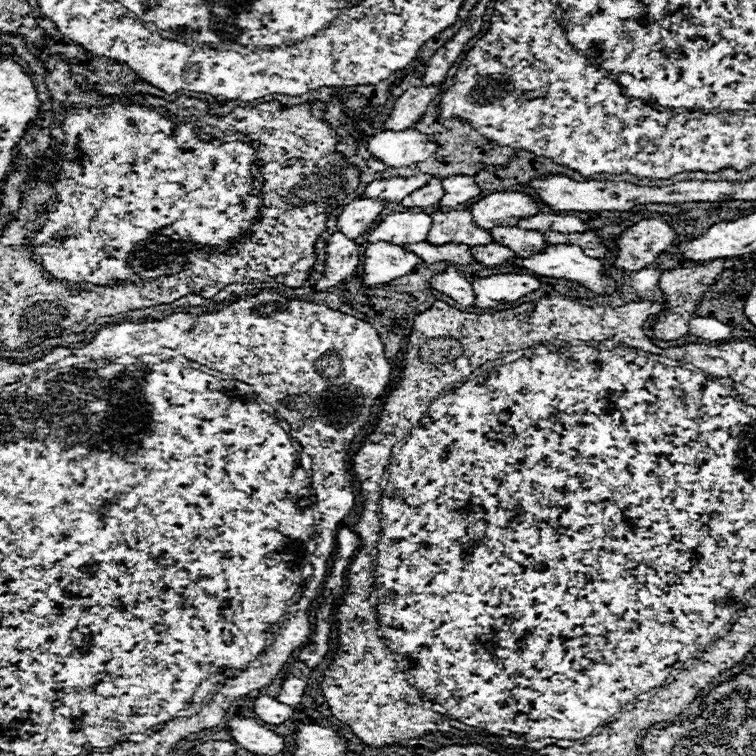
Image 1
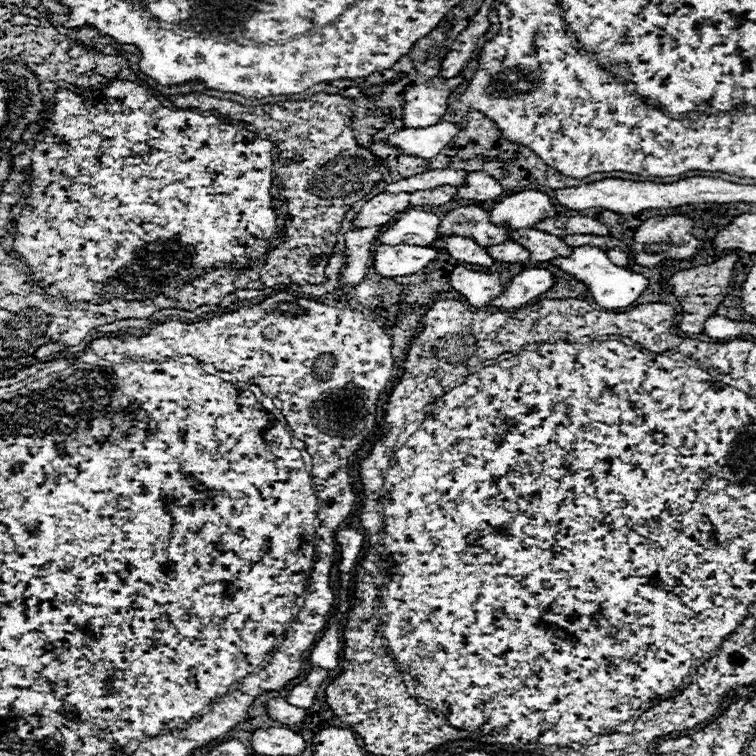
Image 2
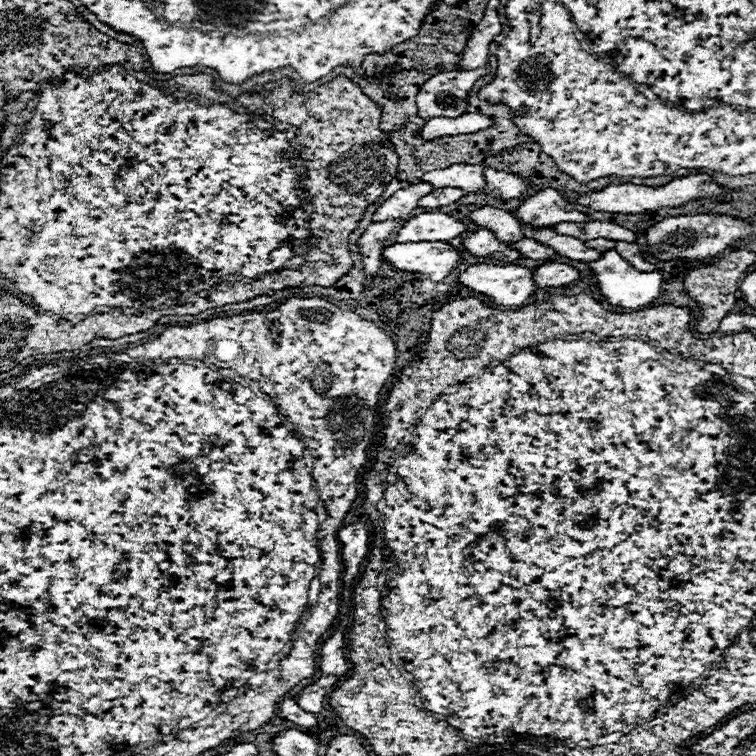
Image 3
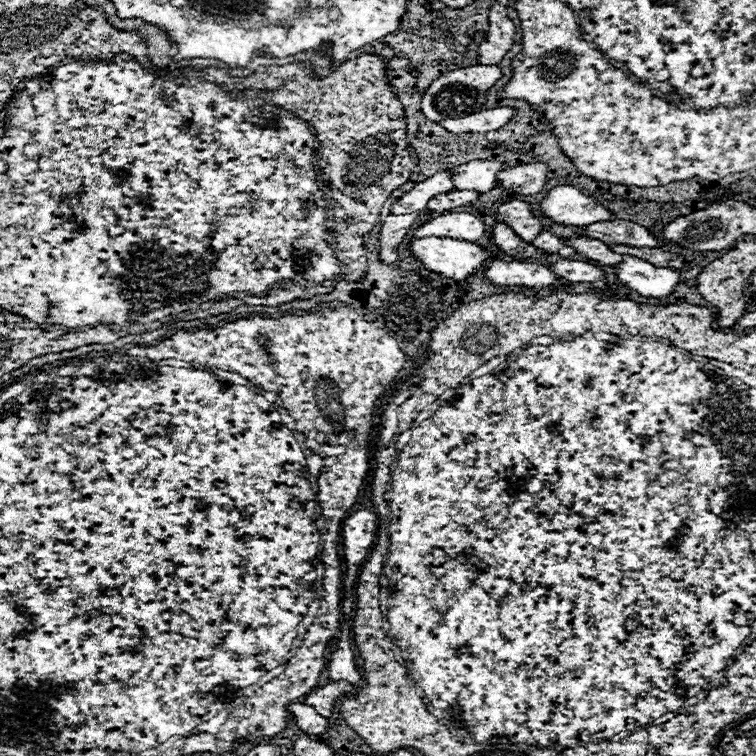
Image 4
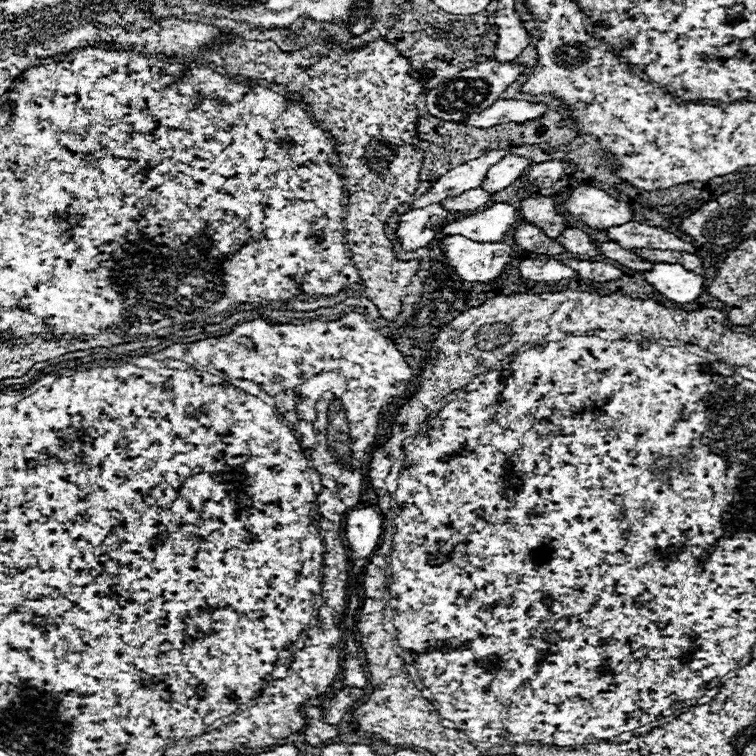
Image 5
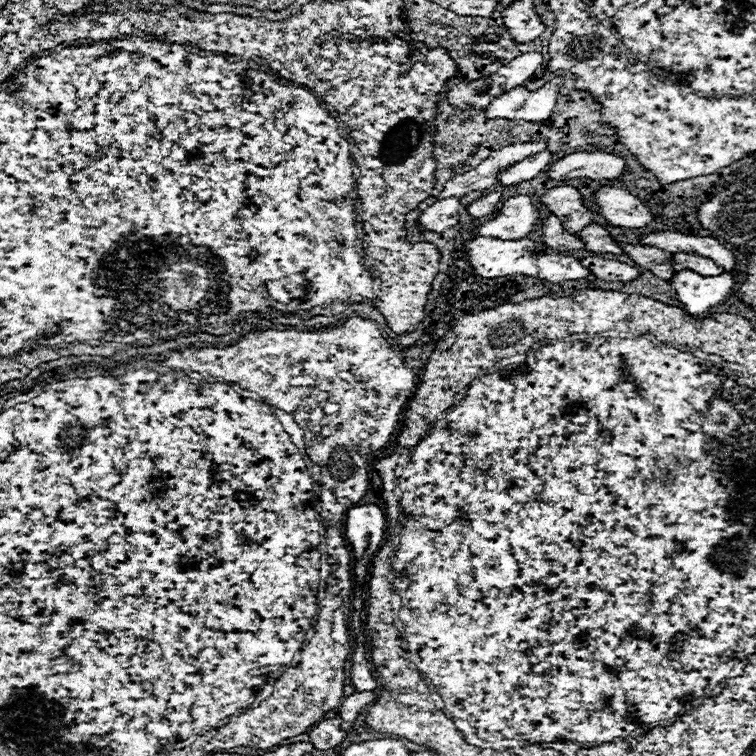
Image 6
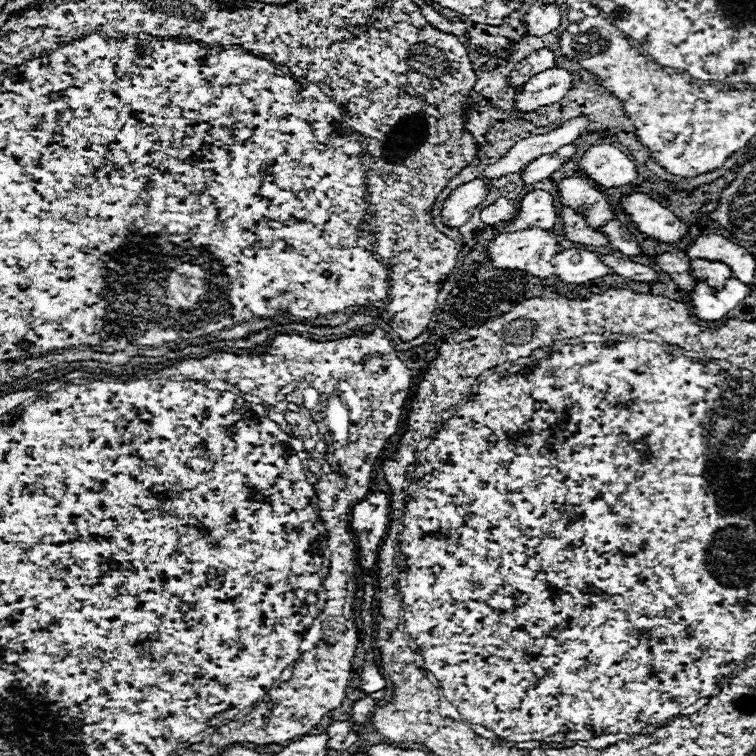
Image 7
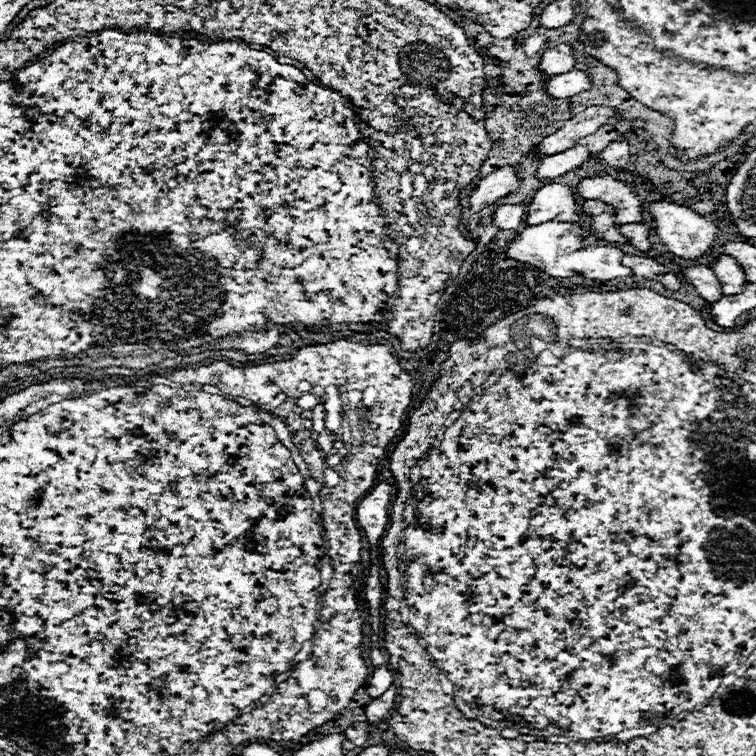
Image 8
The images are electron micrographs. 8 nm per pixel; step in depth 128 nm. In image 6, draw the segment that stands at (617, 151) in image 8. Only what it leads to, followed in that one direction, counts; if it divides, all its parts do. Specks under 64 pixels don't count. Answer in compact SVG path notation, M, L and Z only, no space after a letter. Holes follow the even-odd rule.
M604 150L594 152L574 152L552 162L548 174L552 180L566 180L566 178L588 178L594 182L616 180L618 176L626 174L626 162L620 156L614 156Z

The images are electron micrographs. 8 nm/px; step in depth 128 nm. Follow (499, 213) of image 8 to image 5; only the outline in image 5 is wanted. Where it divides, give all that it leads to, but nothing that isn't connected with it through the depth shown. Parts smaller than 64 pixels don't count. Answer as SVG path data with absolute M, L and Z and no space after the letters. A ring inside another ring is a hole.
M474 188L474 190L460 194L458 198L446 198L442 202L442 206L450 212L474 212L474 210L486 206L490 198L492 198L490 192L486 192L482 188Z

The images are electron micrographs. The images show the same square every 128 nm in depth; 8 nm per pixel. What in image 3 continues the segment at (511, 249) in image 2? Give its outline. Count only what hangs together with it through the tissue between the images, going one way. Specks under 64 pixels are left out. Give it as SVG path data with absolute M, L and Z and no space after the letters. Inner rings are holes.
M524 238L516 244L510 244L510 248L522 252L524 258L532 258L532 260L552 260L556 256L554 250L546 248L546 244L534 240L534 238Z

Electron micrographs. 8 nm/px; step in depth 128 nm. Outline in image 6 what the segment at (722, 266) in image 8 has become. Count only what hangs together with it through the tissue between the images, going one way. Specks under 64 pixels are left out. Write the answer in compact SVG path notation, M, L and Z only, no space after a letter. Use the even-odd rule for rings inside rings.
M676 254L674 256L674 266L678 268L676 272L692 270L692 272L698 272L700 276L720 276L720 274L724 274L724 268L716 266L714 262L710 262L706 258L694 256L694 254Z

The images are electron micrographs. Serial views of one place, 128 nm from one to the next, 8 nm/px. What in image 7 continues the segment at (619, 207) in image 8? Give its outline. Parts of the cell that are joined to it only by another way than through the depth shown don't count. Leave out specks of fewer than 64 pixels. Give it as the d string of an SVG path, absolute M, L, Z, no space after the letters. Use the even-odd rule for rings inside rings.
M566 178L558 186L560 202L564 206L584 212L592 226L604 226L614 220L614 206L610 200L596 188L596 184L588 178Z

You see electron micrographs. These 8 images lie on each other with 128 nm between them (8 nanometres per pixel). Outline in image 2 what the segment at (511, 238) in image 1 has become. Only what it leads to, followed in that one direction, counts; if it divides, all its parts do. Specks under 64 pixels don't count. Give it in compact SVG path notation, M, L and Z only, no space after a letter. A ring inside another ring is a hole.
M536 228L512 230L510 238L530 250L532 264L546 262L546 260L552 260L556 256L570 256L572 254L572 248L560 236L554 236L554 234L536 230Z

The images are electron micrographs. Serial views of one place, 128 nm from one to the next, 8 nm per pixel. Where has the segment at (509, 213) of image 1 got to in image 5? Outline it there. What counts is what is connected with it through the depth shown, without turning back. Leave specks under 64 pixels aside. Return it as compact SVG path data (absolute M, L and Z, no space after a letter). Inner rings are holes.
M594 186L574 188L570 198L562 202L562 210L578 216L584 224L600 230L634 220L634 210L626 202L616 200Z

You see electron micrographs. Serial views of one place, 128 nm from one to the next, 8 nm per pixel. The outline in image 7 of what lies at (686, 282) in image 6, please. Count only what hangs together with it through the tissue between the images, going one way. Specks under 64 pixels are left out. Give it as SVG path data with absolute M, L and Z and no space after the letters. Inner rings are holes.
M730 278L726 282L724 290L712 290L706 282L698 282L696 290L690 292L692 304L694 304L694 314L700 320L706 322L718 322L722 320L730 310L734 310L746 296L750 294L748 286L742 284L736 278Z

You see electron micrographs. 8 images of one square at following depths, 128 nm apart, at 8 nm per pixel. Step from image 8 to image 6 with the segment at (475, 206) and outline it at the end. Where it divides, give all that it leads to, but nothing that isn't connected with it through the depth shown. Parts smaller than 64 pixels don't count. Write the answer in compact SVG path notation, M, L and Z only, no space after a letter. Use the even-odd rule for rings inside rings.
M444 198L428 206L420 216L420 226L424 230L432 230L442 234L444 230L456 226L460 220L460 198Z

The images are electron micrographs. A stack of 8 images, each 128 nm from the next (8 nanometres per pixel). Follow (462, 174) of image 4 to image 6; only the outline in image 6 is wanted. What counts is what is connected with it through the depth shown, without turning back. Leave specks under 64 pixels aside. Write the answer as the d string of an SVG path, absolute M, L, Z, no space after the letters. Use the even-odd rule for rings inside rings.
M544 150L544 152L538 152L522 162L516 162L512 164L508 170L500 172L500 182L510 186L510 184L520 184L520 182L528 182L528 180L534 180L540 172L548 170L548 166L552 164L552 152Z

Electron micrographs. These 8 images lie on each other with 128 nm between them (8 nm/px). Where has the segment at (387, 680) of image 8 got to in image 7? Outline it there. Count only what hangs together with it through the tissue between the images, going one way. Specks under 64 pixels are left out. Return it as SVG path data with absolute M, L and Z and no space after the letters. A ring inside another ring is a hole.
M366 664L364 672L362 672L362 686L360 686L360 690L366 692L366 694L374 694L374 692L384 690L384 688L386 688L386 680L380 674L378 666L376 664Z

